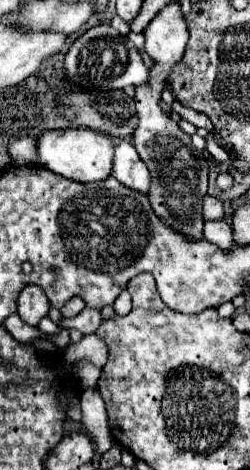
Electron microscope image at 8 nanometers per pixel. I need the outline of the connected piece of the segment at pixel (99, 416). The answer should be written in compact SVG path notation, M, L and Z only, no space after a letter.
M85 389L81 393L81 425L85 427L89 439L93 439L93 445L99 453L105 453L113 447L105 403L97 389Z

